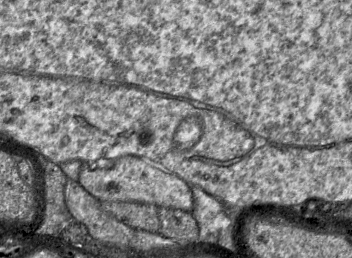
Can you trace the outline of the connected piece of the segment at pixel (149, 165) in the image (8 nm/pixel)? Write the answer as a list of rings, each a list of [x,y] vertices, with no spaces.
[[[127,155],[118,158],[112,167],[97,167],[82,163],[78,183],[99,201],[131,201],[191,212],[191,186],[178,176],[151,161]]]

